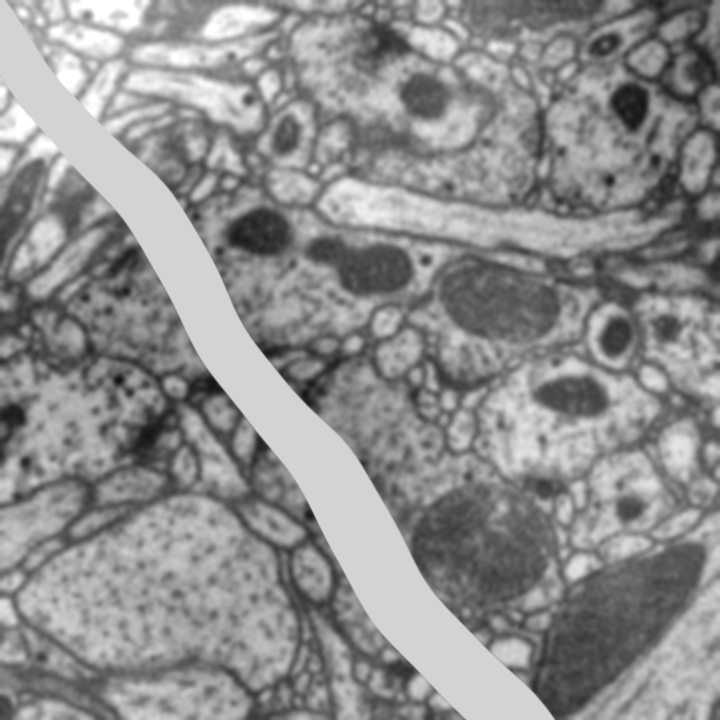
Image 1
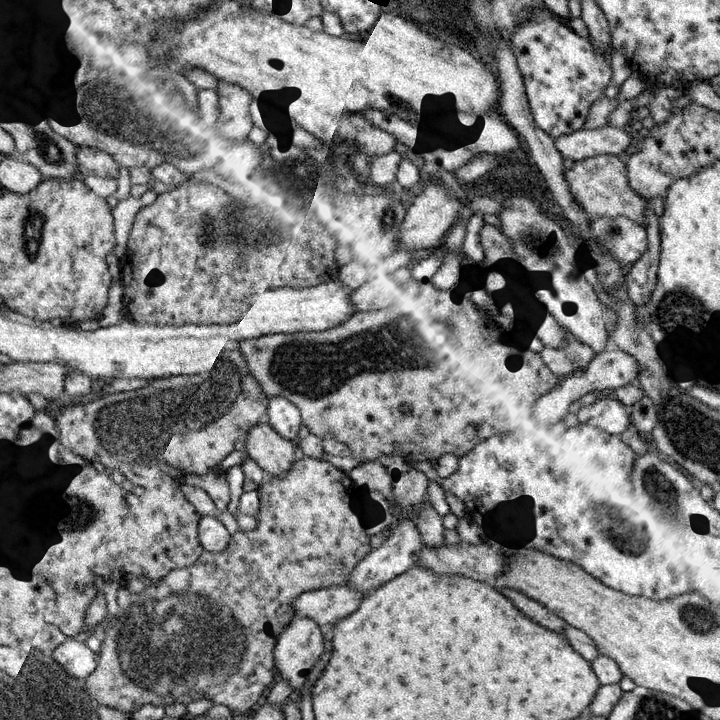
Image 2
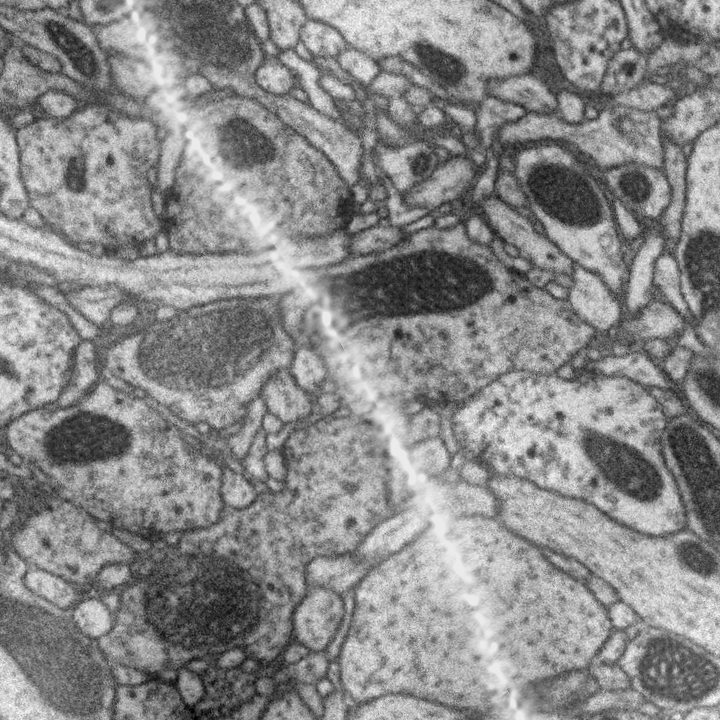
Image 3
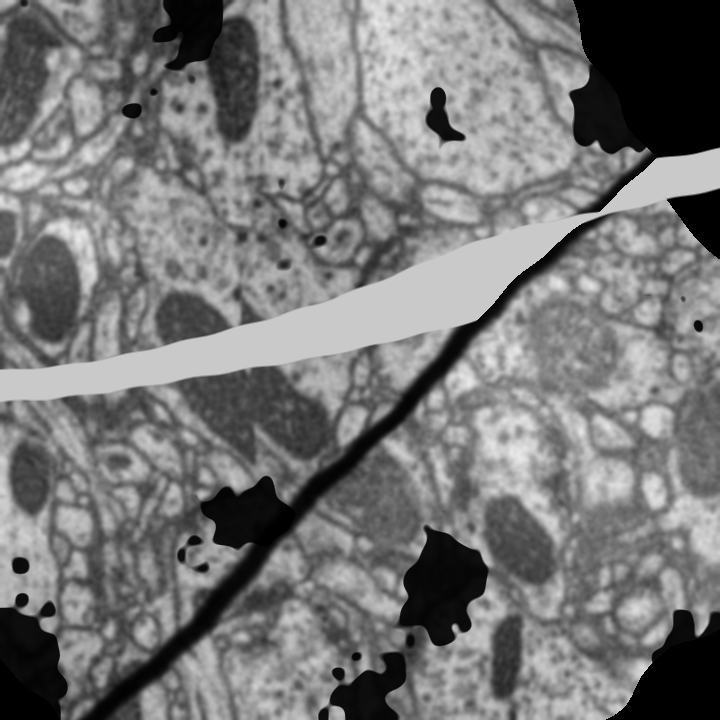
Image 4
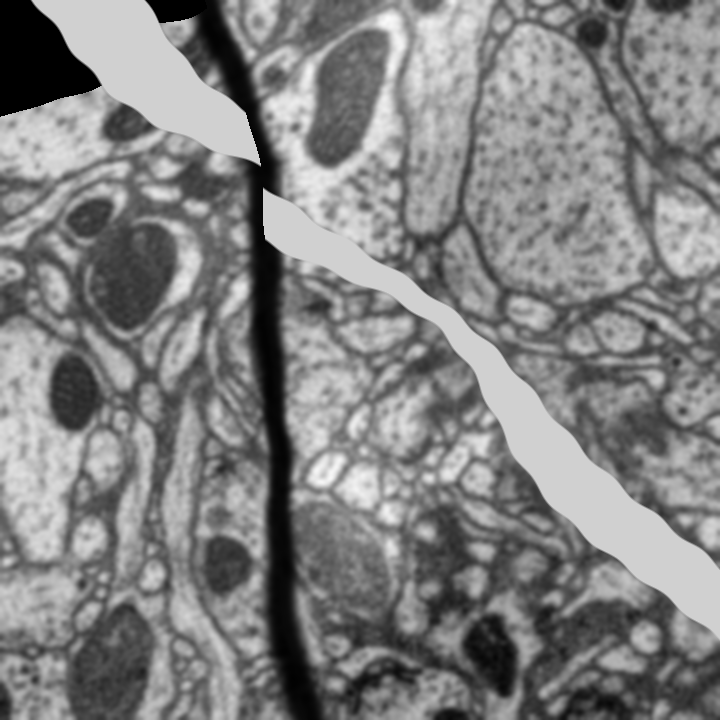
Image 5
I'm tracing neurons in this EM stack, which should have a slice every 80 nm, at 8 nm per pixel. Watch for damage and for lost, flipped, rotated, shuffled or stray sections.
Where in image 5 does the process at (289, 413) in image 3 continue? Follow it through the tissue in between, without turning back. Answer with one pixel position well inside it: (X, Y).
(359, 485)

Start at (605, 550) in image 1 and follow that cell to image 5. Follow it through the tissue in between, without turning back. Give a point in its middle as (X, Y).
(647, 636)

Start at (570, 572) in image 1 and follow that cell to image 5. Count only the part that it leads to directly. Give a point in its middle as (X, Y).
(714, 533)

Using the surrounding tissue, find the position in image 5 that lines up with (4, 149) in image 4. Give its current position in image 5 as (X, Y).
(129, 144)

